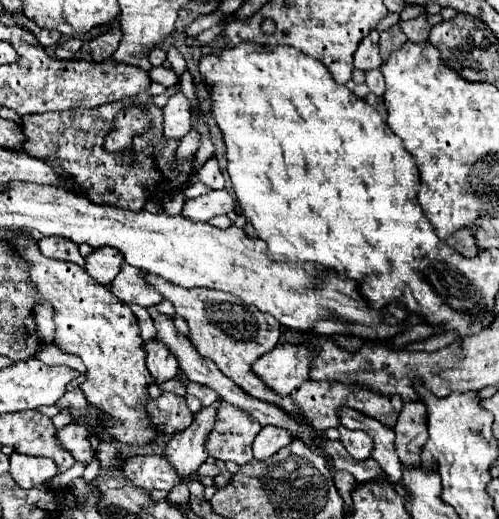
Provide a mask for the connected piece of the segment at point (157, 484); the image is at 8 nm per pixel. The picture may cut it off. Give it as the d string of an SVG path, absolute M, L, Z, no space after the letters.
M162 454L132 456L124 461L123 474L136 488L144 488L144 492L172 490L180 484L176 470Z

